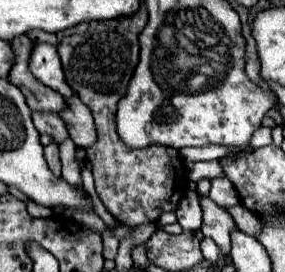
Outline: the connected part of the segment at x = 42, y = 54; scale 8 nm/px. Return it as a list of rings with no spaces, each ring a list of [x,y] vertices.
[[[37,43],[33,53],[31,53],[31,61],[29,67],[33,71],[33,75],[47,87],[51,87],[53,91],[61,93],[65,99],[73,97],[75,91],[71,91],[71,87],[65,81],[63,75],[63,67],[57,55],[57,49],[53,45],[47,43]]]

